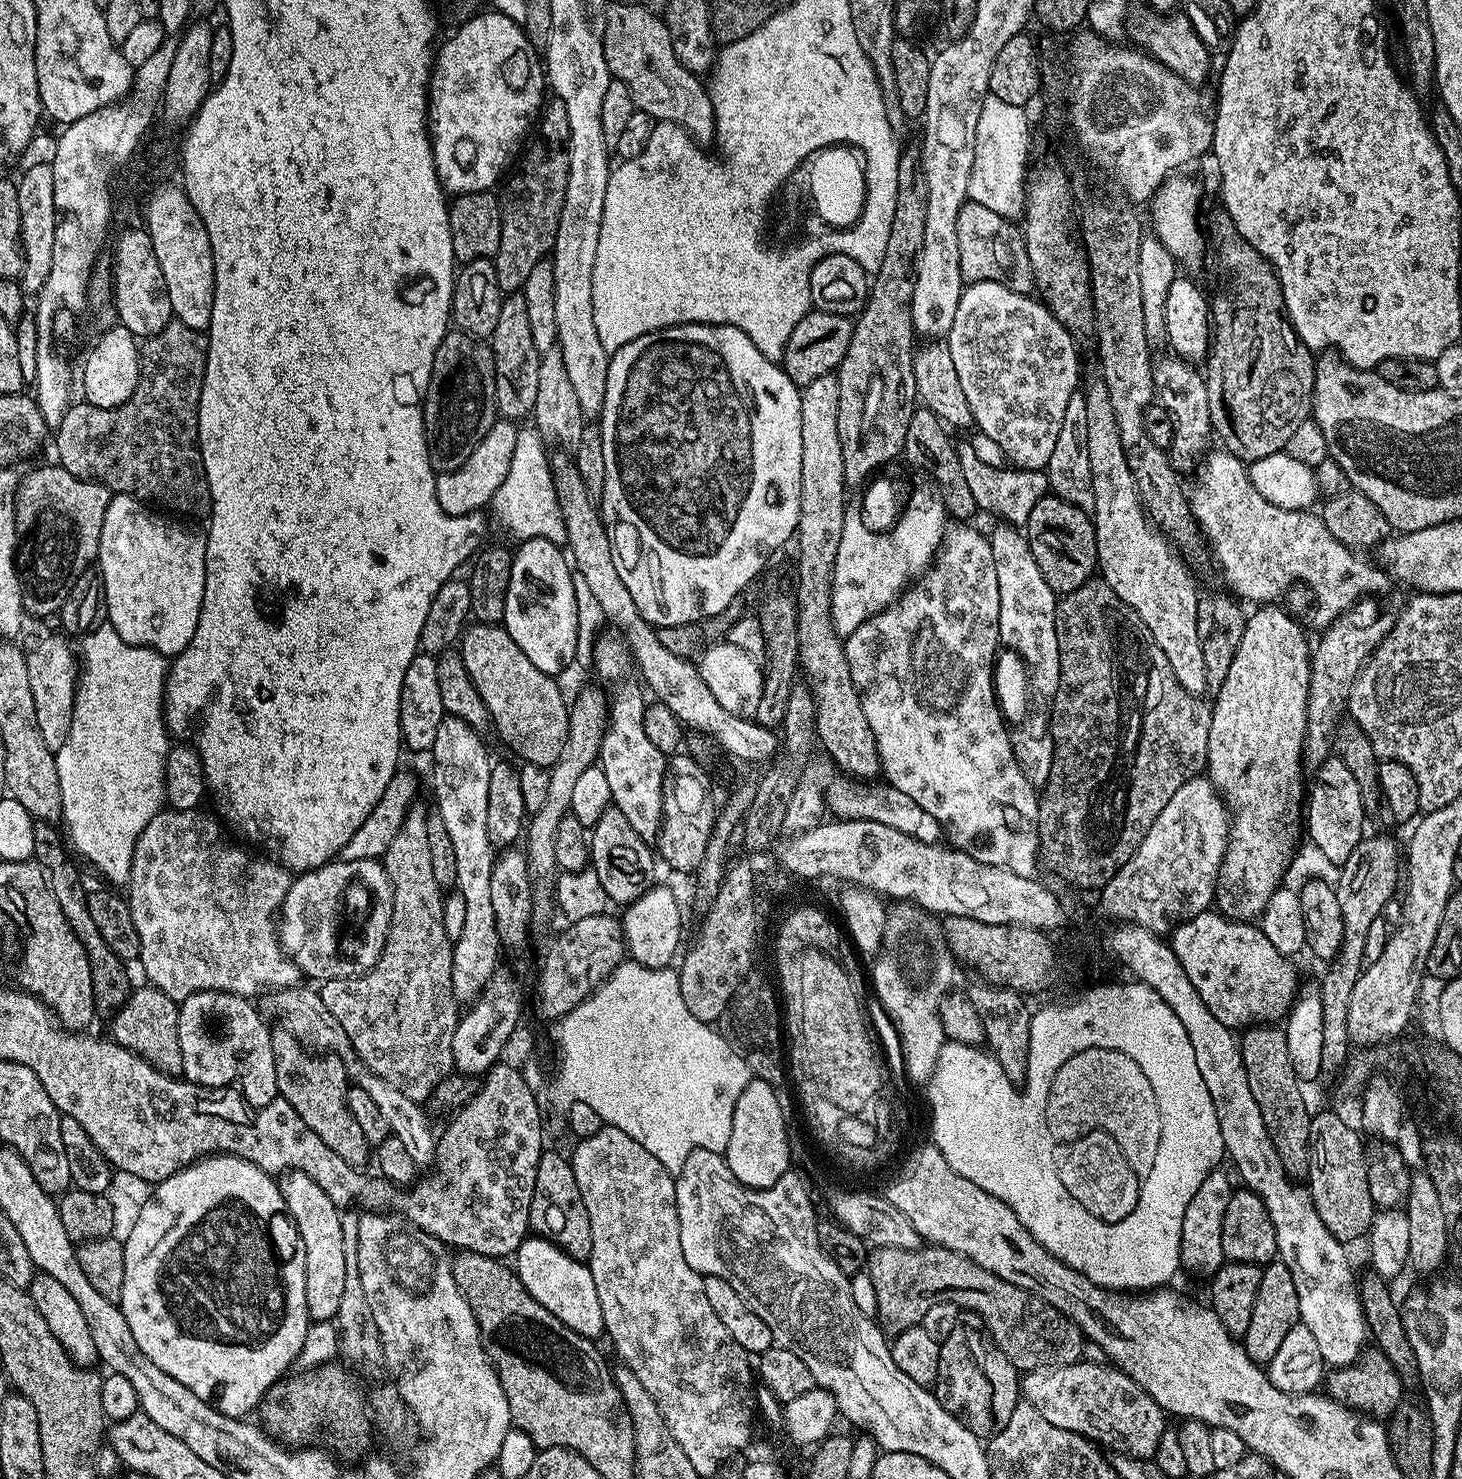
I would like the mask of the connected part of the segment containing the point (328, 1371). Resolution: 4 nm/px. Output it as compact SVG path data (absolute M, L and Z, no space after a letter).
M329 1362L305 1371L305 1376L297 1380L277 1380L258 1405L258 1420L264 1431L285 1445L304 1446L311 1436L329 1428L332 1444L342 1455L363 1457L372 1444L374 1425L366 1411L365 1397L356 1389L355 1378L343 1368L343 1363L338 1363Z

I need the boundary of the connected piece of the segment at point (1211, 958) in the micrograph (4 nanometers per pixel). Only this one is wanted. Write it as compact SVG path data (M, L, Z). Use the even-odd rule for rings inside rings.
M1209 910L1176 925L1170 933L1170 947L1186 972L1186 978L1190 978L1194 990L1198 990L1198 998L1206 1002L1206 1010L1210 1010L1222 1026L1243 1030L1257 1024L1283 1021L1296 1000L1298 981L1293 961L1274 950L1266 934L1255 923L1230 920L1219 911Z

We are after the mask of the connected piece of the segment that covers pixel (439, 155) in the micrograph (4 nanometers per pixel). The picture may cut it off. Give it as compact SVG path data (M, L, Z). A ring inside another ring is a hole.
M495 10L481 11L474 18L470 18L464 24L459 25L453 32L456 33L445 44L443 41L439 45L432 61L432 78L428 82L428 137L432 143L434 166L445 193L487 192L495 189L497 187L496 183L498 183L497 185L501 183L502 177L509 171L508 163L512 159L513 163L521 155L522 149L529 139L530 129L535 125L546 103L546 95L544 96L544 88L546 92L546 68L542 63L541 53L528 41L528 35L524 33L523 27L501 12Z

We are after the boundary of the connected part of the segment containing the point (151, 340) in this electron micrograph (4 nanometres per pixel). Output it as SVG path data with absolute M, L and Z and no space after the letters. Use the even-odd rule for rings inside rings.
M175 318L158 334L147 337L143 341L140 350L140 377L138 378L138 386L134 386L134 394L130 394L130 398L126 402L122 402L122 406L118 406L117 408L96 408L93 404L79 402L80 404L73 403L69 407L68 412L62 418L62 422L54 430L54 436L56 436L56 456L60 459L57 460L59 467L64 468L70 474L74 474L74 478L101 484L103 488L108 489L109 493L132 496L134 499L140 501L141 505L151 506L153 509L163 510L168 514L177 512L180 516L207 517L210 512L212 495L208 489L208 479L206 478L206 470L204 469L200 445L198 443L200 438L198 410L200 409L200 391L202 390L202 382L204 381L204 357L207 354L208 345L205 333L201 329L186 326L181 320Z

